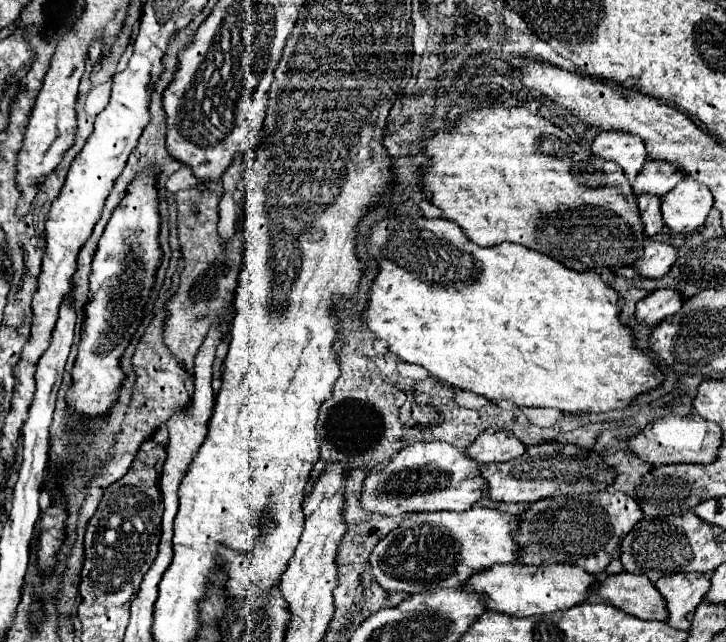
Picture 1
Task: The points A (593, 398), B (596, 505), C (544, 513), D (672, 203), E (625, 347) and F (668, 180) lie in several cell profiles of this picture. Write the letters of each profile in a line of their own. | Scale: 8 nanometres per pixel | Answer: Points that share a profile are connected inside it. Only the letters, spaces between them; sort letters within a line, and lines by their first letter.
A E
B C
D
F

